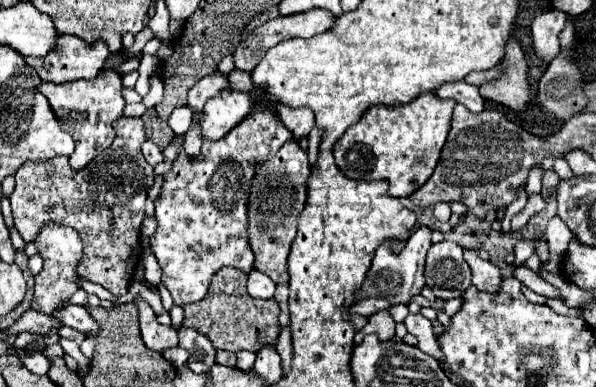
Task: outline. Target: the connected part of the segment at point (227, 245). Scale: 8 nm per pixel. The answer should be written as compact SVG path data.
M263 100L263 104L259 102L259 108L251 112L251 118L247 118L243 124L237 124L223 140L203 140L199 158L191 160L181 148L181 154L173 162L173 168L165 174L165 184L155 200L155 218L159 226L151 236L151 248L163 272L161 282L171 292L177 306L201 300L207 294L211 276L223 266L231 266L243 272L253 270L255 256L247 244L247 196L251 188L251 176L255 174L257 160L265 160L267 156L275 154L289 140L291 132L287 132L283 124L277 124L275 112L271 112L271 104Z

